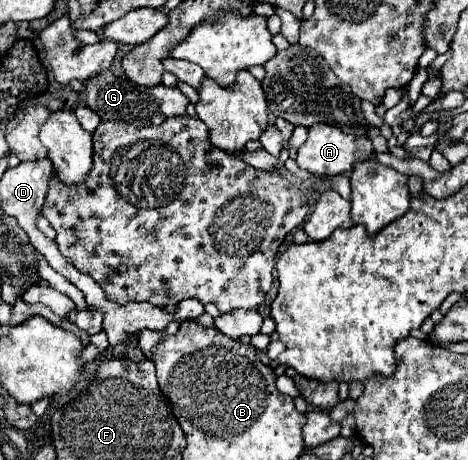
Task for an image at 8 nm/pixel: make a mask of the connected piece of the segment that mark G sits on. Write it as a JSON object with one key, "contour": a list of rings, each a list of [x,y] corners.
{"contour":[[[104,72],[86,80],[84,94],[86,94],[86,106],[92,108],[102,120],[130,118],[130,122],[152,122],[152,118],[158,114],[162,114],[164,118],[182,116],[186,114],[186,106],[188,106],[188,98],[178,88],[168,88],[162,84],[156,84],[150,88],[144,88],[144,86],[138,88],[128,78],[114,76],[112,72]]]}

